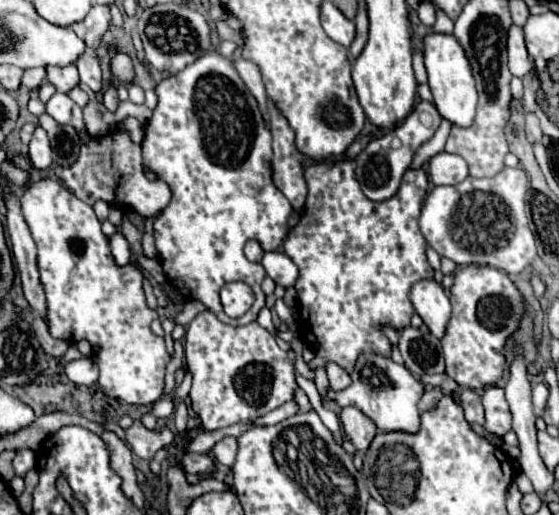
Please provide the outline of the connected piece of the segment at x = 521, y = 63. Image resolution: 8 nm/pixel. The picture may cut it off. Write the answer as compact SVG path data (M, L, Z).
M513 25L509 29L507 55L509 55L509 71L515 77L523 77L523 75L527 75L527 71L531 71L531 63L529 63L525 41L523 41L523 29L517 25Z

